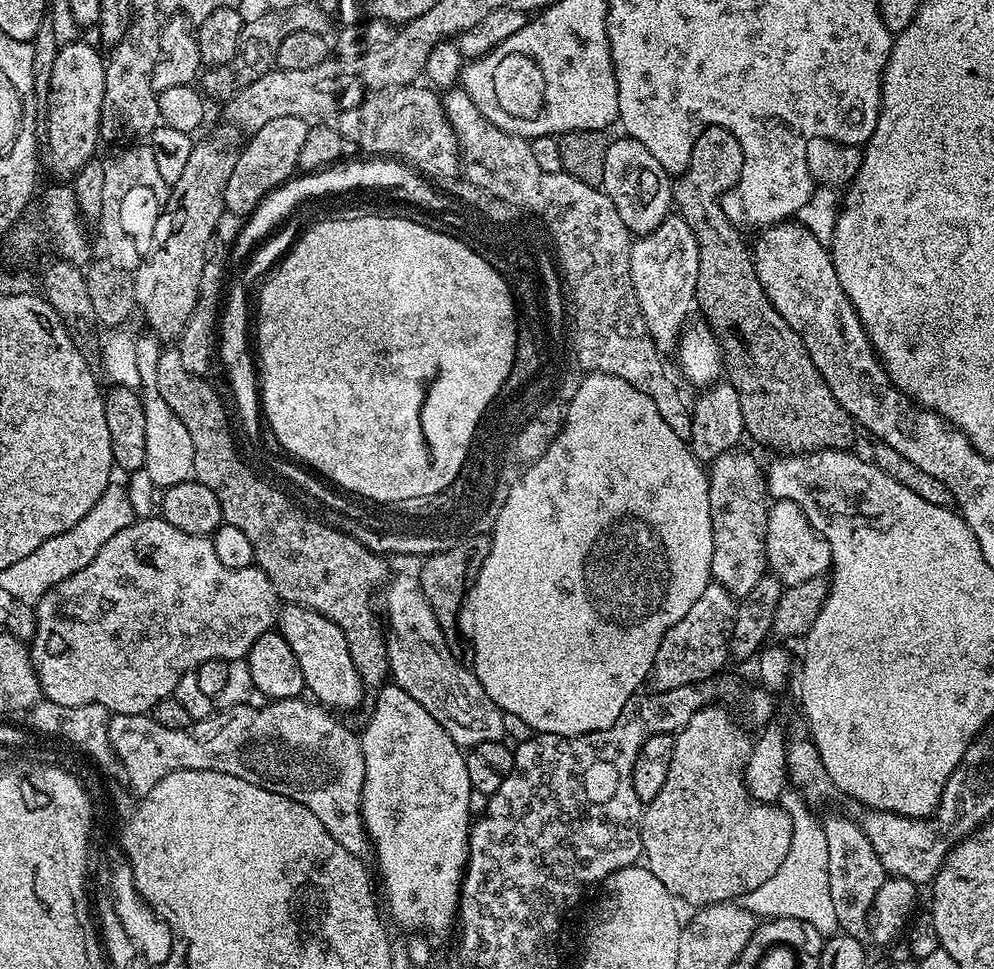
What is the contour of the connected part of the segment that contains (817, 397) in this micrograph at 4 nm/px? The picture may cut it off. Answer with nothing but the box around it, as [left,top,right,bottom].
[674,134,858,454]

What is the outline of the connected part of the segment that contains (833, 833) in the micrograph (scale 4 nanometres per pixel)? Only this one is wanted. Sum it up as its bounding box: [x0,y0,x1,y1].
[821,814,887,939]

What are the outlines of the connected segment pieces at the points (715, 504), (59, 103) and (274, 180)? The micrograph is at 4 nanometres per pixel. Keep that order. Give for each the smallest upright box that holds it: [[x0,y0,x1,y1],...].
[[707,446,769,598],[43,44,104,178],[225,117,309,218]]

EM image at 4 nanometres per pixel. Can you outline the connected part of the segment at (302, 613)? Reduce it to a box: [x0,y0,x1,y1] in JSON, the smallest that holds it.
[278,603,366,710]

